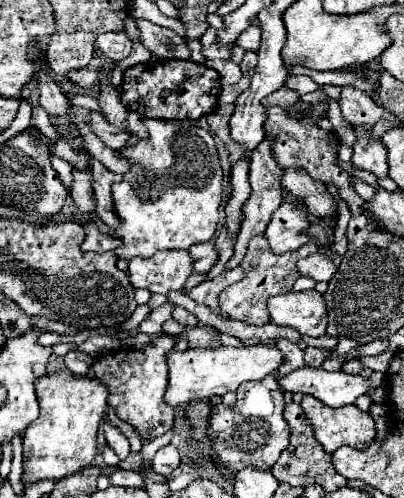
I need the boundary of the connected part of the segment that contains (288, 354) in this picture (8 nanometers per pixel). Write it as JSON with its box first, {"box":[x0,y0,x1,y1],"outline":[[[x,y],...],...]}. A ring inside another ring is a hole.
{"box":[276,338,306,376],"outline":[[[278,338],[278,346],[276,346],[280,352],[282,352],[282,366],[278,368],[278,376],[286,376],[298,368],[302,368],[306,362],[304,362],[304,352],[298,344],[292,344],[284,338]]]}

